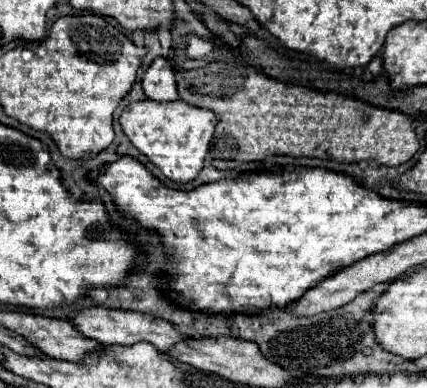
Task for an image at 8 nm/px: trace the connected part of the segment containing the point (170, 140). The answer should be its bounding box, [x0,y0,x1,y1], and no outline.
[120,99,218,183]

